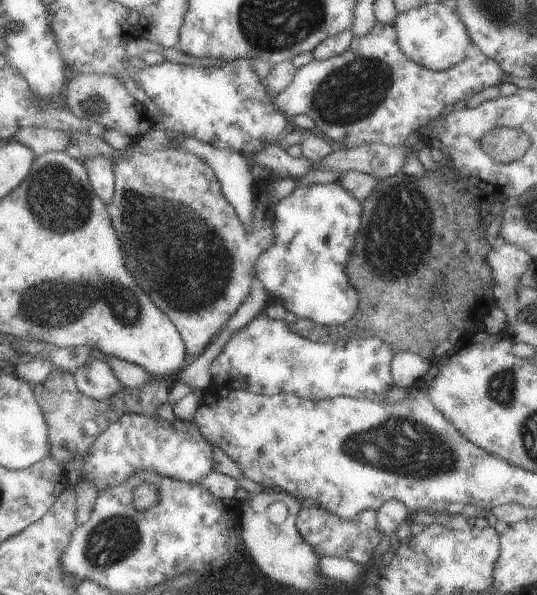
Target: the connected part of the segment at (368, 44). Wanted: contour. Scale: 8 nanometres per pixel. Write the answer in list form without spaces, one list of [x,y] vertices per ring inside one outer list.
[[[375,23],[365,36],[354,36],[341,54],[325,60],[312,60],[297,68],[289,84],[272,96],[271,104],[288,119],[297,114],[305,114],[314,121],[314,131],[334,146],[343,145],[344,148],[352,149],[379,143],[396,147],[402,145],[409,134],[415,133],[429,119],[438,116],[446,105],[454,105],[462,99],[466,101],[480,90],[499,86],[503,73],[494,60],[481,53],[470,57],[466,55],[445,70],[432,71],[419,66],[400,55],[391,25]]]

